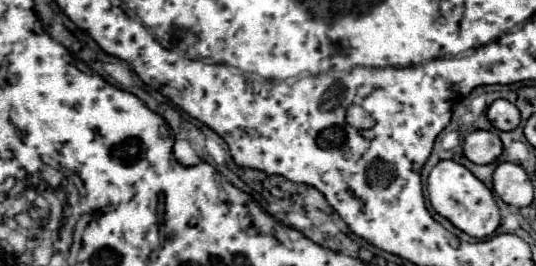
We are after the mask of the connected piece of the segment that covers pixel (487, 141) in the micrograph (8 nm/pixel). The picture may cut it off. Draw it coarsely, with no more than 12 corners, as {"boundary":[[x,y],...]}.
{"boundary":[[474,131],[464,139],[464,155],[478,165],[502,155],[492,131]]}

